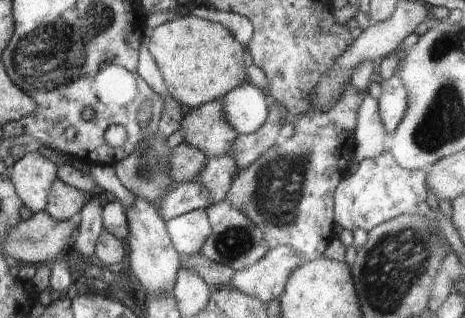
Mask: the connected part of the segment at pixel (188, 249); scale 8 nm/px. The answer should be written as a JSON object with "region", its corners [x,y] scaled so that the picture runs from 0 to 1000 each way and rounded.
{"region":[[[424,657],[359,692],[355,717],[389,814],[426,799],[454,736],[441,657]]]}

